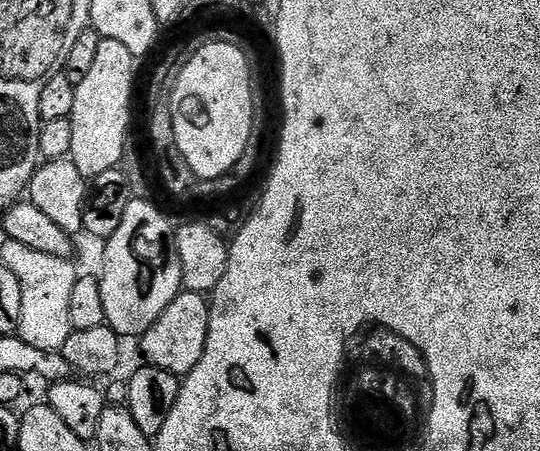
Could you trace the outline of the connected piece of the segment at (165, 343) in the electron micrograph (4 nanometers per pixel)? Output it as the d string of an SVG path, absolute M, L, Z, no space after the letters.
M181 290L170 305L166 305L166 313L150 325L150 329L139 340L140 351L144 354L143 362L150 367L166 369L178 376L186 376L202 361L202 349L206 349L206 337L210 329L210 303L207 298L193 291Z

